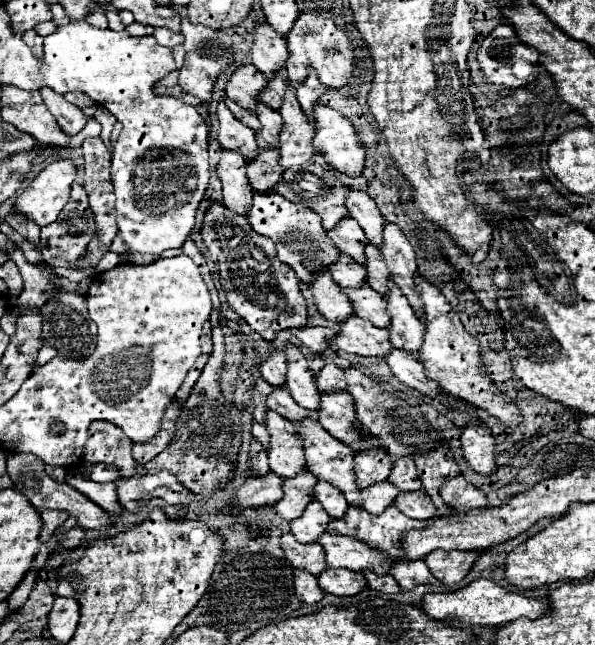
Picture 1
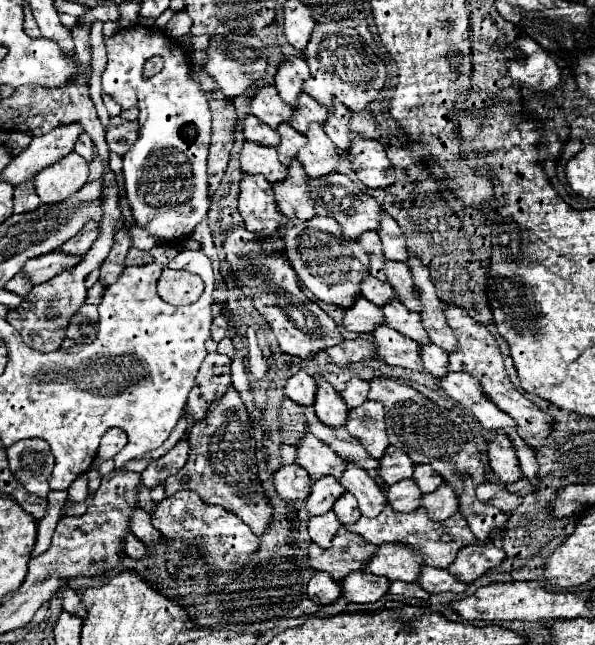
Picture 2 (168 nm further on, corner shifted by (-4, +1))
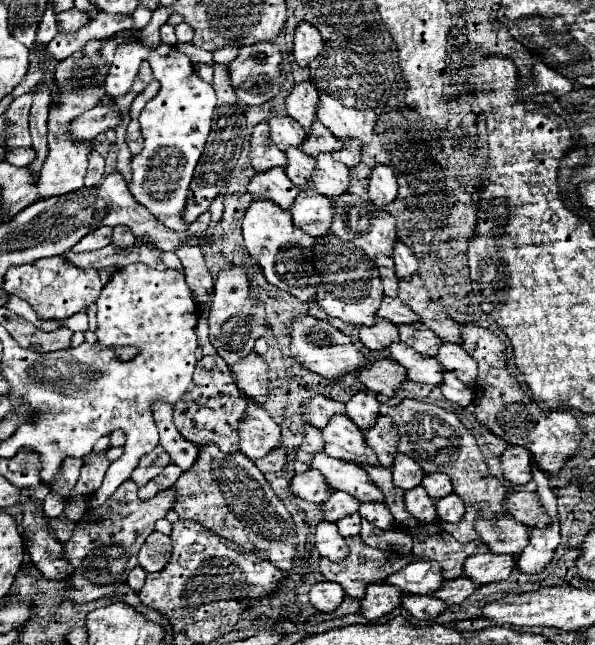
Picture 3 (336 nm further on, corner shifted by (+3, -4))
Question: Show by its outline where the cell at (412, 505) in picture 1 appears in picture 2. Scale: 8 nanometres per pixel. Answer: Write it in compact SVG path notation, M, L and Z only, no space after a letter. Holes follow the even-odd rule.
M444 482L438 490L430 492L430 494L422 494L422 508L428 512L428 516L432 520L446 520L448 516L452 516L456 512L456 494L454 490Z

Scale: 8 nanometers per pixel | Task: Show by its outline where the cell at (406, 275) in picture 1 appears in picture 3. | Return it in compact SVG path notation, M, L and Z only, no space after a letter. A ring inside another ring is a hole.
M443 343L437 359L443 363L443 367L447 371L455 373L455 377L459 377L465 385L475 387L475 383L477 383L477 363L471 355L467 355L467 351L461 345Z

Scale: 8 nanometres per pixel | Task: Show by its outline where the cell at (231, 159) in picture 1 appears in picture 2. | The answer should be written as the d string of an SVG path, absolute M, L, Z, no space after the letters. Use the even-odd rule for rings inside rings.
M244 172L244 174L242 174L242 180L238 182L238 186L240 186L238 210L240 210L240 214L242 214L242 220L244 220L246 228L248 228L250 232L260 234L262 238L264 238L264 236L272 238L272 248L268 248L266 252L270 252L270 250L284 252L284 244L282 244L282 240L278 238L278 228L280 228L282 224L286 224L286 216L284 216L282 212L278 212L278 208L274 208L274 198L270 196L270 182L268 182L264 176L260 176L260 174L246 174L246 172Z

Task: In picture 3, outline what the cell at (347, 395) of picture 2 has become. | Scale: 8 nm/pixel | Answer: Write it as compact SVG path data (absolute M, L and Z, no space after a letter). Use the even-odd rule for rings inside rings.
M359 391L355 393L349 401L347 401L347 417L359 427L359 429L371 429L371 425L375 425L377 417L379 417L379 401L375 399L375 395L367 393L367 391Z

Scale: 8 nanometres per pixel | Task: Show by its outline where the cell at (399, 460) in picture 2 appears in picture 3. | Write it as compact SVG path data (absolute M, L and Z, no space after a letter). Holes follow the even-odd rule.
M399 453L399 457L395 457L395 465L393 465L393 483L405 491L419 487L421 479L425 477L425 471L411 459L405 457L403 453Z

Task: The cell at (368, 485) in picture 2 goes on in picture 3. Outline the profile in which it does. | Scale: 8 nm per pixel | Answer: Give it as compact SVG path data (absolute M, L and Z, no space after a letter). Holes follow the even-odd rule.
M361 503L359 515L361 515L363 519L367 519L371 525L375 525L375 527L379 527L379 529L383 529L383 531L395 529L395 519L393 519L393 515L389 513L387 505Z

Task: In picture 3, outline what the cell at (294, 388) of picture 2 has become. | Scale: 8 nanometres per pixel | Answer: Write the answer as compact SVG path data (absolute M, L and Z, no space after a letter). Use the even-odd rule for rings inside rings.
M313 397L305 403L305 419L317 427L317 429L323 429L327 427L327 423L335 417L335 415L343 415L343 403L337 403L337 401L331 401L331 399L325 399L325 397Z

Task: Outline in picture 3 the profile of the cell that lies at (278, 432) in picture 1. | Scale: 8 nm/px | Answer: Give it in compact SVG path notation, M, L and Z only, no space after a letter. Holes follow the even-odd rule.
M319 453L313 455L311 469L321 471L325 481L337 491L347 491L359 501L385 503L381 489L371 481L367 471L359 465L349 465L347 461L335 461L333 457L327 457L327 453Z

